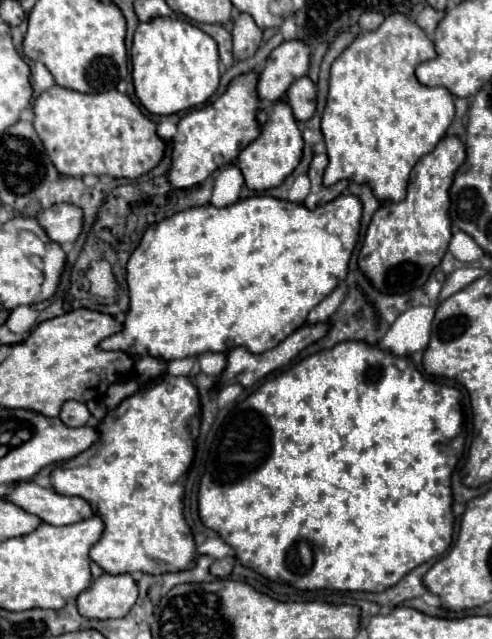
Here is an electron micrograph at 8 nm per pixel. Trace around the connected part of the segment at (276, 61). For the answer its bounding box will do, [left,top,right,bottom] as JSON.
[260,40,310,100]

